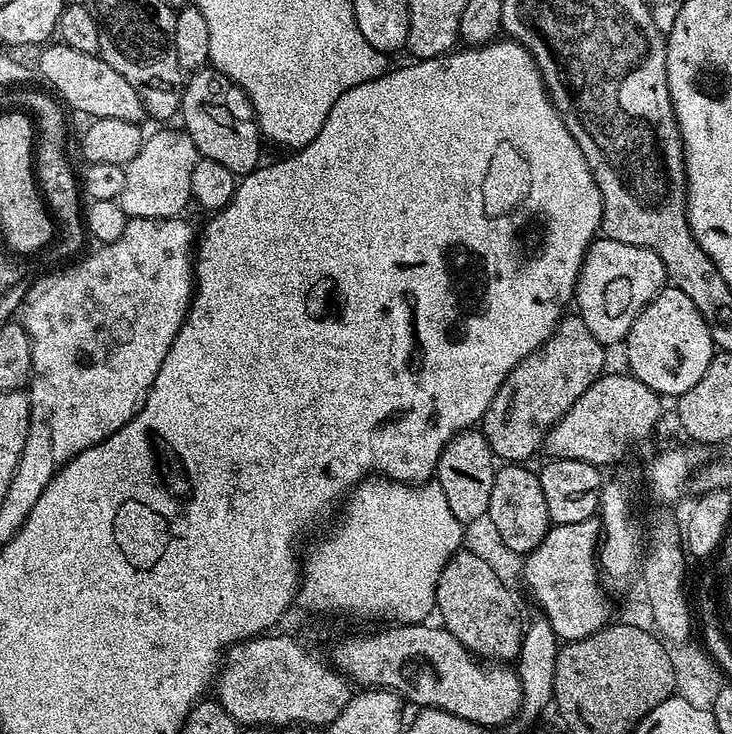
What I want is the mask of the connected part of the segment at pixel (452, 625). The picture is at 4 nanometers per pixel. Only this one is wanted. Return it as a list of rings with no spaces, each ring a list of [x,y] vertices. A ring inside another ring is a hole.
[[[461,550],[455,552],[446,562],[436,587],[436,607],[443,627],[447,628],[462,646],[473,656],[484,662],[512,662],[520,654],[520,643],[524,640],[525,621],[520,621],[520,604],[516,596],[504,585],[504,580],[492,569],[488,560],[483,560],[476,552]]]

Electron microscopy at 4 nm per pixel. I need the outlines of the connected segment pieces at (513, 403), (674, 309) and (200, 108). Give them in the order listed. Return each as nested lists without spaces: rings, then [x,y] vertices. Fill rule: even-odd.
[[[565,315],[549,340],[522,362],[518,362],[518,366],[514,366],[512,373],[502,382],[498,394],[494,394],[494,402],[490,402],[482,421],[482,431],[486,442],[490,442],[493,457],[500,462],[528,462],[535,454],[536,447],[539,444],[541,447],[548,429],[568,413],[570,406],[574,406],[574,402],[578,402],[578,398],[582,398],[588,387],[605,371],[604,352],[605,345],[594,338],[579,315]]]
[[[675,286],[665,287],[640,311],[628,331],[628,364],[631,375],[637,376],[651,392],[661,398],[679,398],[706,374],[714,355],[710,330],[694,302]]]
[[[211,66],[191,73],[180,100],[180,112],[184,116],[183,131],[188,133],[203,159],[226,166],[237,178],[246,177],[260,167],[260,127],[247,94],[229,76]]]

